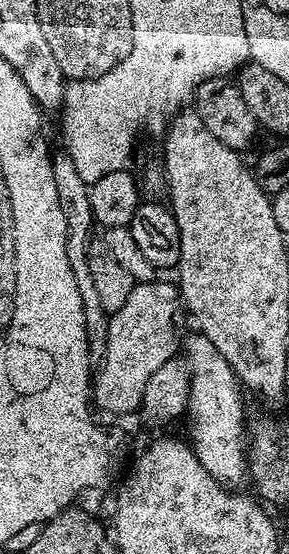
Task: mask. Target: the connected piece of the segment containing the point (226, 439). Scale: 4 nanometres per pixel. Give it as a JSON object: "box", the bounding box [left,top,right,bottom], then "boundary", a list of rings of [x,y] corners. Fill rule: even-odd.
{"box":[181,333,249,484],"boundary":[[[196,333],[182,343],[181,350],[190,371],[190,386],[186,417],[191,417],[191,438],[195,455],[201,464],[218,482],[235,484],[248,477],[249,434],[243,431],[243,394],[241,383],[233,368],[213,348],[213,344],[203,334]]]}

